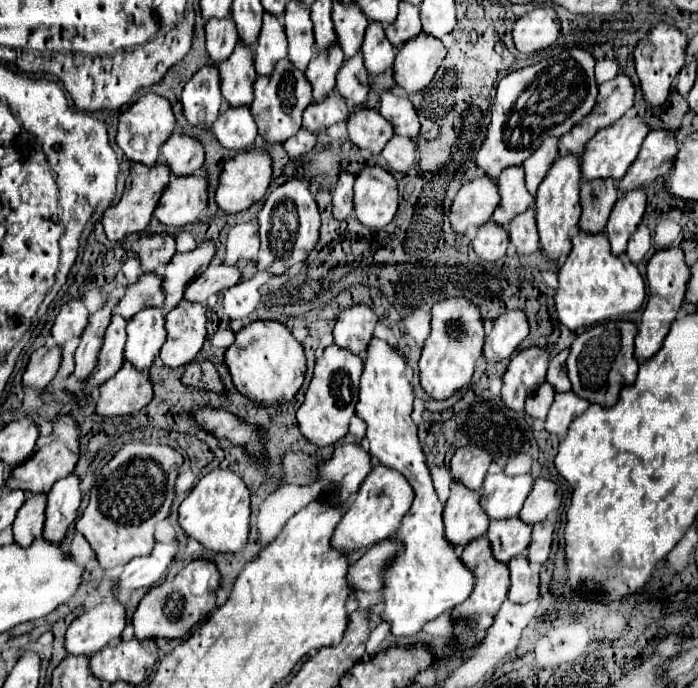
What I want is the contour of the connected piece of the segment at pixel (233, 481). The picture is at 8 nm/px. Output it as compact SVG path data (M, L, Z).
M211 470L205 474L191 494L179 506L179 526L191 538L203 544L213 554L233 554L239 552L249 534L249 490L243 480L231 470Z

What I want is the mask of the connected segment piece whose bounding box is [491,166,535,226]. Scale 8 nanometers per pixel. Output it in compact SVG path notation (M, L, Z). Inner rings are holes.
M507 168L501 172L497 178L497 188L499 188L499 206L495 208L491 220L499 226L507 226L517 214L525 212L535 198L527 196L527 188L523 188L523 168Z

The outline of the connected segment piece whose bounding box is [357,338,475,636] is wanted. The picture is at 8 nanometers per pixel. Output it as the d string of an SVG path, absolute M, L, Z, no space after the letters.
M373 338L361 376L357 416L367 424L371 456L375 456L383 466L401 472L415 492L413 504L403 516L401 526L389 536L389 540L403 544L403 552L397 552L391 558L381 576L383 610L379 618L381 622L389 624L393 636L417 634L425 622L467 600L475 586L471 570L463 568L455 548L443 540L443 504L433 488L425 454L417 438L417 426L411 420L411 410L413 388L405 376L405 358L399 350L393 350L385 342Z

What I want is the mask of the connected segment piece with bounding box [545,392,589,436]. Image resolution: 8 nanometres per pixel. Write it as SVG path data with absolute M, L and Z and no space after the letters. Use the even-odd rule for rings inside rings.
M565 392L565 394L557 394L555 402L549 410L549 416L545 420L545 430L557 436L565 436L569 430L569 424L581 416L585 410L589 408L587 400L579 400L579 396L575 396L573 392Z

